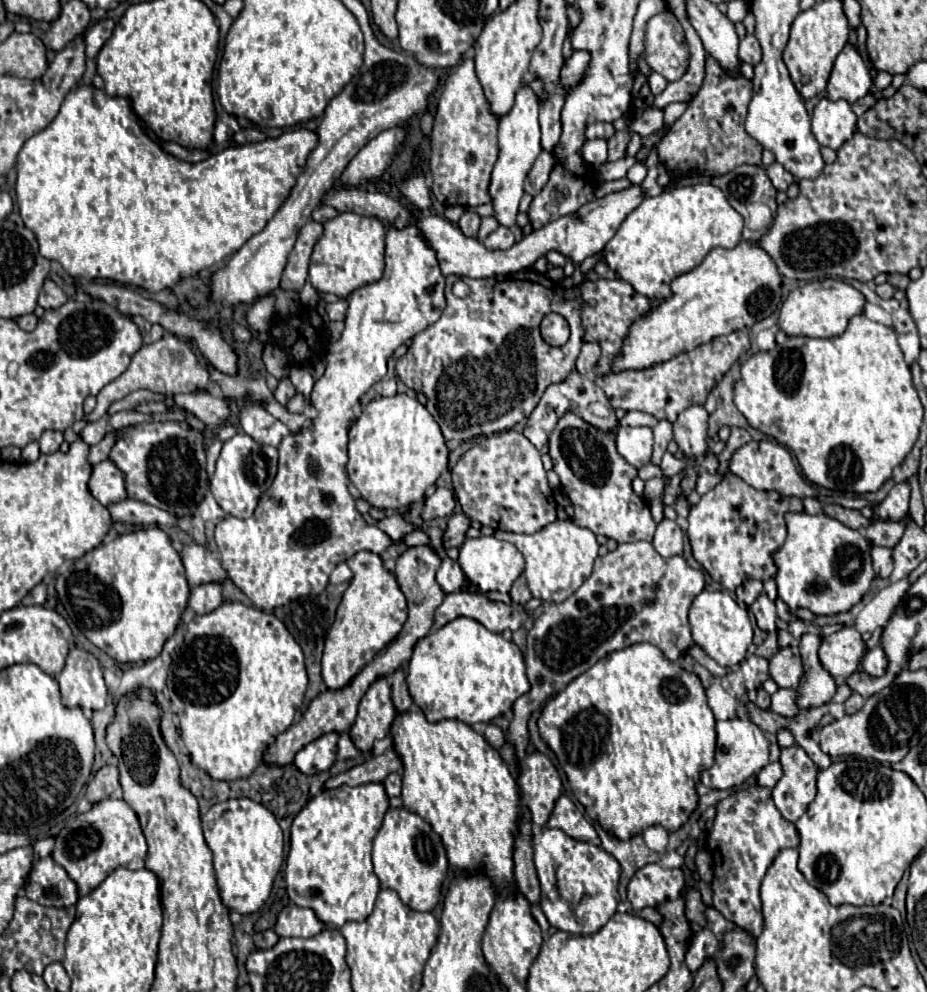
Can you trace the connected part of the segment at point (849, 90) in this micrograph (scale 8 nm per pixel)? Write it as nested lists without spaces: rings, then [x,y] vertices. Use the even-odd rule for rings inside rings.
[[[850,30],[848,42],[839,52],[827,84],[827,96],[831,100],[843,98],[849,104],[853,104],[855,100],[863,98],[873,84],[869,68],[865,66],[863,58],[857,52],[856,43],[857,33],[855,30]]]

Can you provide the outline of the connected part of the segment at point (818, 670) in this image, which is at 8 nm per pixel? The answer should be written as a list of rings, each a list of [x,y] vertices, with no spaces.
[[[809,632],[801,638],[801,660],[803,660],[803,680],[797,686],[797,708],[809,710],[831,702],[837,686],[831,674],[819,664],[817,650],[821,644],[821,634]]]

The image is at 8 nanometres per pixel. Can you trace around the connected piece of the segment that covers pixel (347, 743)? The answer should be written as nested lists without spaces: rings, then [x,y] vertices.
[[[343,732],[341,738],[339,738],[339,746],[337,746],[337,754],[341,760],[351,760],[351,758],[357,758],[359,756],[359,750],[355,748],[355,744],[351,742],[349,734]]]

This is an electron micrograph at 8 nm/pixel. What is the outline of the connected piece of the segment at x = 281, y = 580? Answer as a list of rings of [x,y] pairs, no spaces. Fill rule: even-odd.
[[[411,222],[411,224],[409,224],[407,228],[403,228],[403,230],[387,228],[385,274],[383,274],[383,278],[381,278],[379,282],[369,284],[369,286],[363,286],[363,288],[355,290],[355,292],[347,298],[349,310],[347,310],[347,318],[345,318],[345,330],[343,330],[341,338],[339,338],[335,344],[329,346],[329,350],[327,350],[327,368],[325,368],[325,374],[315,382],[315,386],[313,386],[313,390],[311,390],[309,404],[317,408],[317,418],[311,420],[311,426],[309,426],[309,428],[301,428],[299,432],[285,436],[285,438],[281,440],[281,444],[277,446],[277,450],[279,450],[279,470],[277,470],[277,476],[275,476],[275,480],[273,480],[271,488],[259,498],[259,504],[257,504],[257,508],[255,508],[255,514],[253,514],[251,518],[247,518],[247,520],[239,520],[239,518],[227,516],[227,518],[223,518],[223,520],[217,524],[217,528],[215,528],[215,542],[217,542],[219,554],[221,554],[221,564],[223,564],[223,568],[227,570],[229,578],[233,580],[233,584],[235,584],[245,596],[249,596],[251,602],[253,602],[257,608],[261,608],[261,610],[273,610],[273,608],[285,606],[285,604],[289,604],[289,602],[293,602],[293,600],[297,600],[297,598],[301,598],[301,596],[309,596],[309,594],[315,594],[315,596],[317,596],[317,594],[323,592],[325,586],[329,584],[329,574],[333,572],[333,568],[335,568],[339,562],[349,560],[353,554],[357,554],[357,552],[361,552],[361,550],[371,550],[371,552],[381,554],[381,552],[385,552],[389,546],[395,544],[395,540],[391,540],[391,538],[389,538],[385,532],[381,532],[377,526],[365,522],[365,518],[361,516],[361,512],[359,512],[357,506],[355,506],[353,496],[349,494],[349,488],[347,488],[347,470],[345,470],[345,466],[347,466],[347,430],[349,430],[349,426],[351,426],[351,422],[353,422],[353,404],[359,402],[359,398],[361,398],[375,382],[379,382],[379,380],[387,374],[387,360],[391,358],[391,354],[393,354],[401,344],[405,344],[407,338],[411,340],[411,338],[413,338],[415,334],[419,334],[423,328],[427,328],[427,326],[435,324],[435,320],[439,320],[439,316],[441,316],[441,312],[443,312],[443,308],[445,308],[445,294],[443,294],[443,290],[445,290],[445,278],[443,278],[443,274],[441,274],[441,270],[439,270],[437,256],[435,256],[435,252],[427,246],[425,238],[419,234],[415,222]],[[307,522],[315,522],[315,524],[325,522],[327,528],[323,528],[323,526],[309,526],[309,528],[303,528],[303,524],[307,524]],[[297,532],[303,532],[303,534],[307,536],[305,548],[297,548],[297,546],[291,544],[291,542],[293,542],[293,536],[295,536]]]

